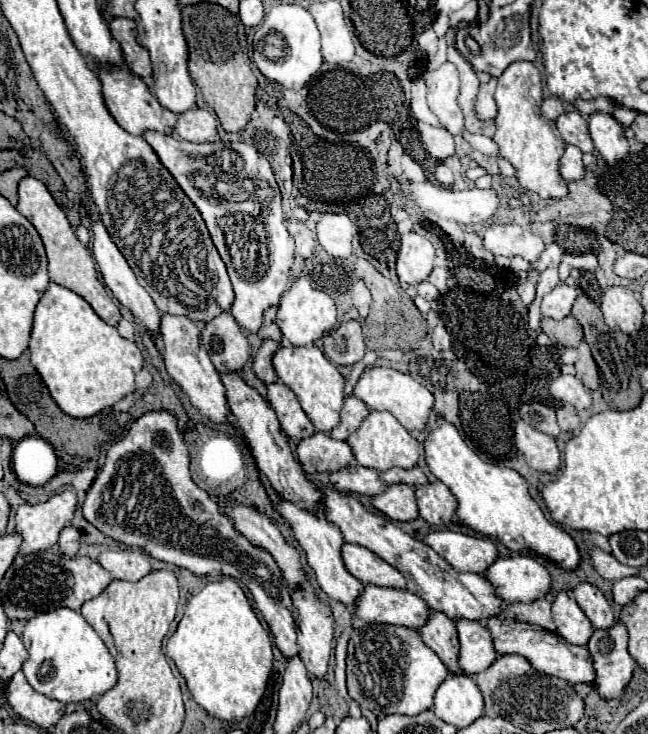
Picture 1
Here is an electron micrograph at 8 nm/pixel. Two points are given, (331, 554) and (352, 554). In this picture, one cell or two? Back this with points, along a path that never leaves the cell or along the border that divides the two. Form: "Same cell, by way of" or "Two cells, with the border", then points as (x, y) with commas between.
Two cells, with the border (346, 542), (342, 548), (343, 563), (345, 563), (347, 571), (353, 577), (362, 581), (364, 585)

